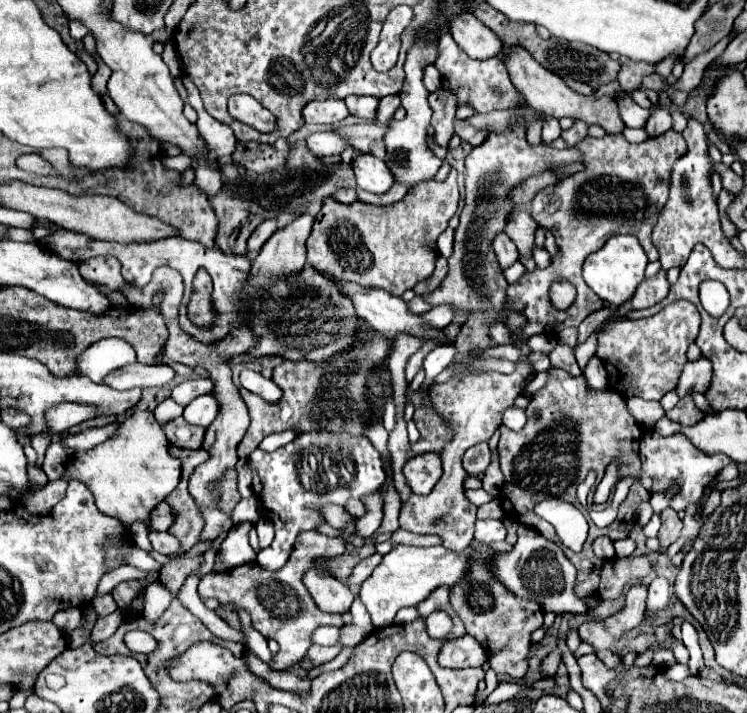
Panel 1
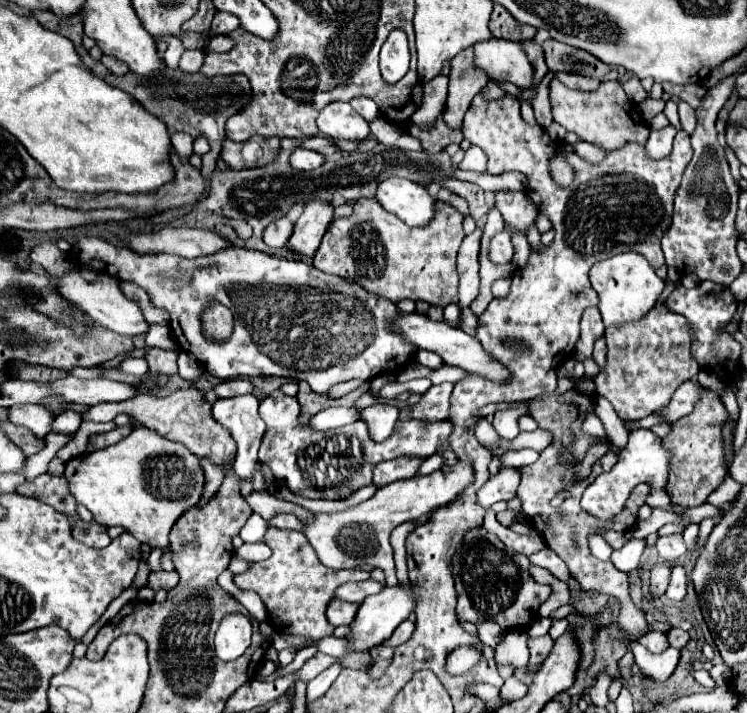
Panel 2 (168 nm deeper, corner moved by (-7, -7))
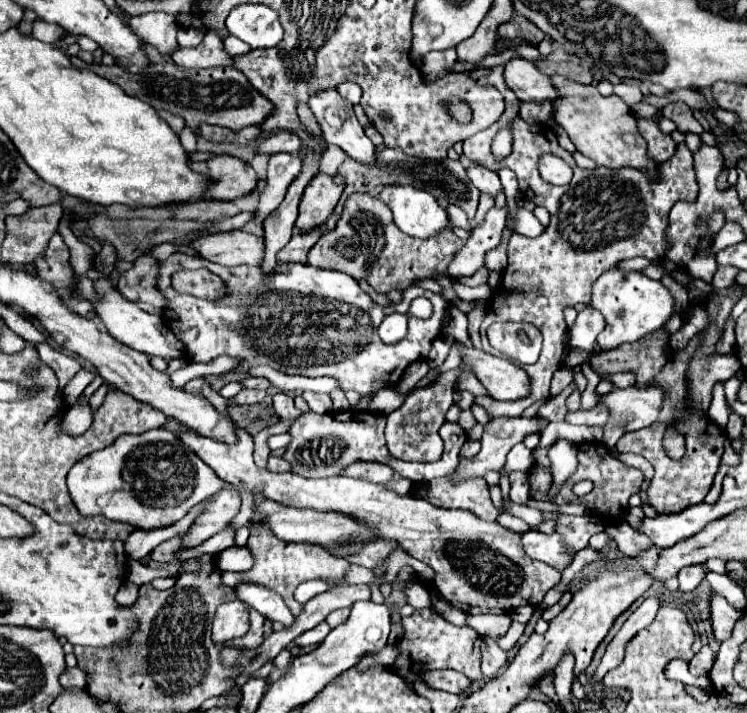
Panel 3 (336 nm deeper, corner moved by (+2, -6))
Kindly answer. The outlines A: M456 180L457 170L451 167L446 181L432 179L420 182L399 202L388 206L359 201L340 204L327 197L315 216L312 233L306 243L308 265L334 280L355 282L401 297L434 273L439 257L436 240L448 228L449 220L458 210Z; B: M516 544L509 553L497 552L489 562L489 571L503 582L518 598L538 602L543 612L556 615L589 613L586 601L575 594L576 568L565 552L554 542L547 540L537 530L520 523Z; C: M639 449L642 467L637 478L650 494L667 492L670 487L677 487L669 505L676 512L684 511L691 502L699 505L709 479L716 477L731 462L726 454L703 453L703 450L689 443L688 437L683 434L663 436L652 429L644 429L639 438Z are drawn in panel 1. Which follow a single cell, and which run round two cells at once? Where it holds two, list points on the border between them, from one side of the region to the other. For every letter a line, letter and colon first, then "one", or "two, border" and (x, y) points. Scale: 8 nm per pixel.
A: one
B: one
C: one

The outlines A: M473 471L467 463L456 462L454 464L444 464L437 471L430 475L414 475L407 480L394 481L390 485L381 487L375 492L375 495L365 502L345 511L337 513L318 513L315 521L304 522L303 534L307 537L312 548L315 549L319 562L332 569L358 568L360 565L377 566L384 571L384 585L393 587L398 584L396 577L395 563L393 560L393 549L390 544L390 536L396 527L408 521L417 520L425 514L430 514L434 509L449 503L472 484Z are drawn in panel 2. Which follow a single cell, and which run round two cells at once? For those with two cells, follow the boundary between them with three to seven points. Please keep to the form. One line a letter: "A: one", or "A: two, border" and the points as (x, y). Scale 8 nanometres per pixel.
A: one

